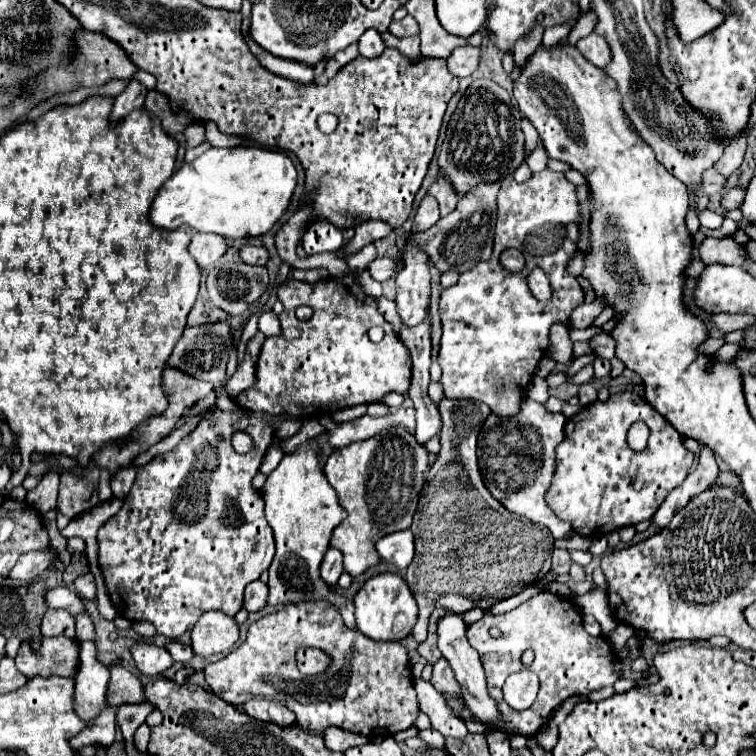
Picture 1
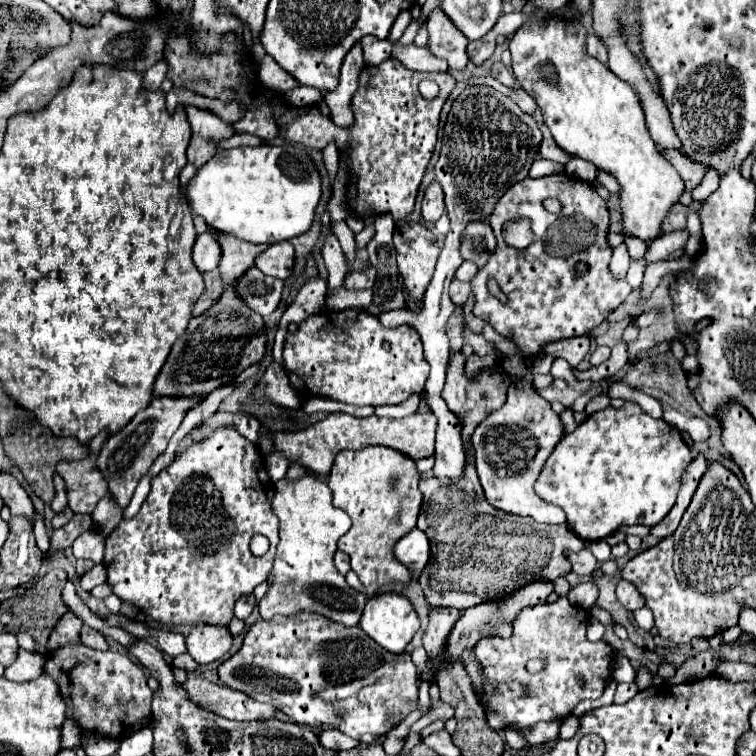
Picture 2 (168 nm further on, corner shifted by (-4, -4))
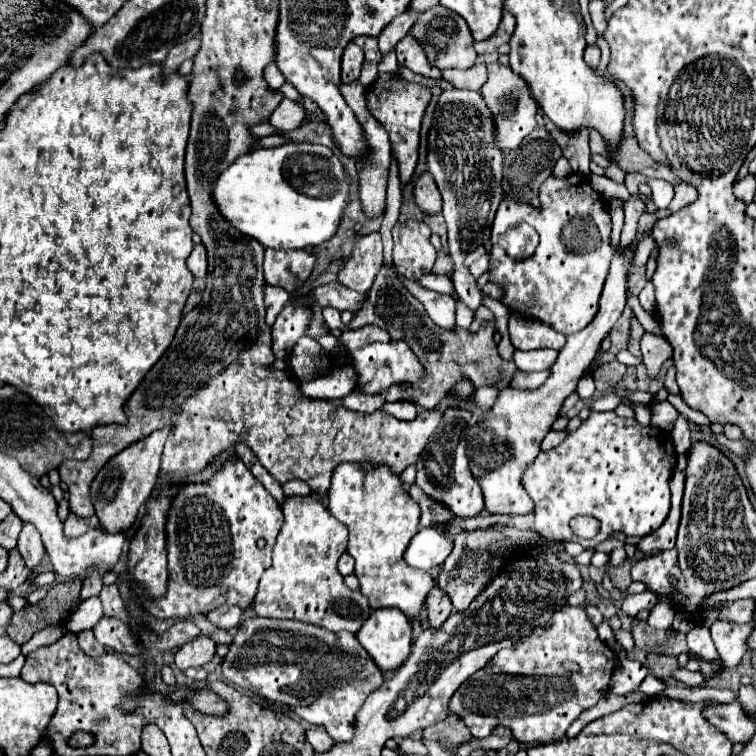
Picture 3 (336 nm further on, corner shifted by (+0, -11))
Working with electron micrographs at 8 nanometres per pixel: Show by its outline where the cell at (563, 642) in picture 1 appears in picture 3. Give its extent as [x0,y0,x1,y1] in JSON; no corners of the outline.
[450,605,616,745]

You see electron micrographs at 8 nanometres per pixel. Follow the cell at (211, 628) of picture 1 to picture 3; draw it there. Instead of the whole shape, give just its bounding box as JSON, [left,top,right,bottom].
[176,635,216,671]

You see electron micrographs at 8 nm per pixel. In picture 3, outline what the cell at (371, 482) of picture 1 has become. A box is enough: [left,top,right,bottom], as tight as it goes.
[328,465,434,619]

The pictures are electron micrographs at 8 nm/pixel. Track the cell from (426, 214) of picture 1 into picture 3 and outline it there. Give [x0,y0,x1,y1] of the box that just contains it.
[414,171,442,215]

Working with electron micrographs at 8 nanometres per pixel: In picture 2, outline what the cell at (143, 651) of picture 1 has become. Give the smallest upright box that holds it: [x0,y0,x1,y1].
[172,654,196,672]

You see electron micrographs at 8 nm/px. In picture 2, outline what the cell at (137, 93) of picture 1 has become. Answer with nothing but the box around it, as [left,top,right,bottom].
[142,62,166,92]

